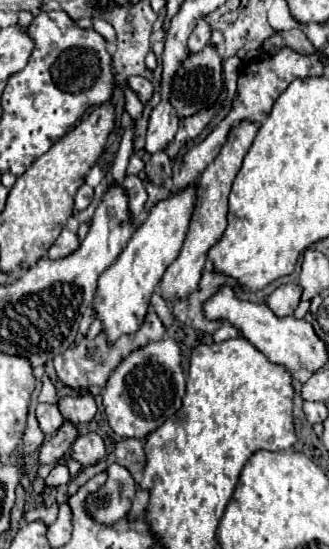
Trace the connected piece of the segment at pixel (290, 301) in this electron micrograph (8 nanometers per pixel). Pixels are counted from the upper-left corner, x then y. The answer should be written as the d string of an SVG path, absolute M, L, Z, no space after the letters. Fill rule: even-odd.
M286 283L280 285L270 297L268 297L268 307L278 315L278 317L286 317L286 315L294 315L294 309L298 307L302 297L302 287L298 283Z

